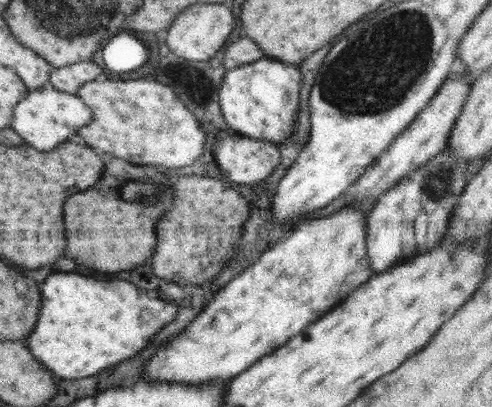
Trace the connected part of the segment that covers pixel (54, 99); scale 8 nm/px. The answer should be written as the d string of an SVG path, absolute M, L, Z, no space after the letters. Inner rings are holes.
M48 82L36 90L28 90L28 93L13 110L11 126L14 132L22 136L30 146L34 146L40 152L44 152L44 150L48 152L66 142L68 136L78 132L78 128L92 122L92 118L92 110L88 110L88 106L77 94L56 90Z

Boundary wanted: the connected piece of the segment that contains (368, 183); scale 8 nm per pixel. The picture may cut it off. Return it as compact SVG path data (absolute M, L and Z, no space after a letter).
M464 75L451 78L447 85L438 89L436 96L428 103L424 110L414 119L414 122L399 134L394 142L379 155L360 178L348 188L344 197L354 192L356 200L374 200L392 185L395 185L402 177L408 176L415 168L427 163L435 154L438 154L447 146L447 140L451 135L451 130L455 125L456 119L460 116L462 107L466 104L471 83Z

